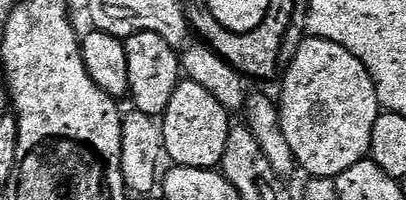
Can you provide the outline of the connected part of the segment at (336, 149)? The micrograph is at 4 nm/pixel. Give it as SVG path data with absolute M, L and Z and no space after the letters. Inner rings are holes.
M306 37L298 54L288 63L285 83L281 86L279 109L282 131L296 165L306 170L306 175L315 178L336 179L337 175L362 161L369 154L371 136L377 115L383 107L377 100L377 85L368 68L347 48L327 38Z

